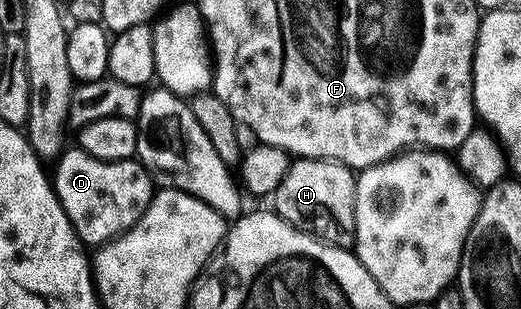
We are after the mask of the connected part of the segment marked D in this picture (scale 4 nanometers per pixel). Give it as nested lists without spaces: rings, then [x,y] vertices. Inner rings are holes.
[[[68,148],[59,155],[56,164],[56,174],[54,170],[56,199],[62,204],[70,224],[76,229],[76,234],[85,247],[99,248],[104,243],[117,238],[118,235],[126,233],[139,220],[142,212],[146,212],[146,208],[152,202],[154,178],[138,160],[127,158],[121,162],[107,162],[106,160],[98,160],[79,148],[73,148],[73,150]]]

